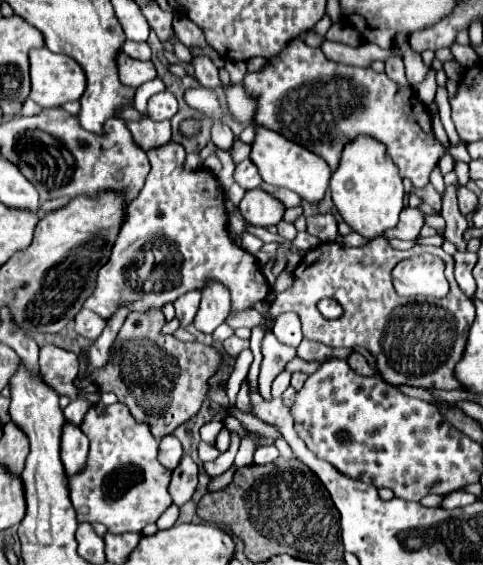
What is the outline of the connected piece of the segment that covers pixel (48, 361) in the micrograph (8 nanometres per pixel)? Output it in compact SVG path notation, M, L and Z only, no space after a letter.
M54 344L42 346L40 374L44 384L50 384L50 388L60 396L68 396L70 400L76 400L76 396L84 396L80 388L74 384L78 376L78 356L74 352L62 350Z

